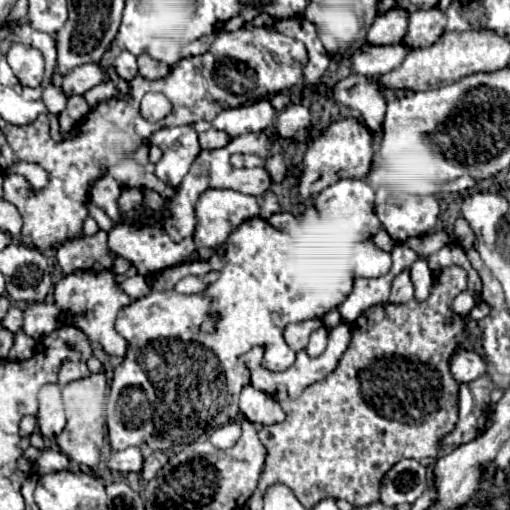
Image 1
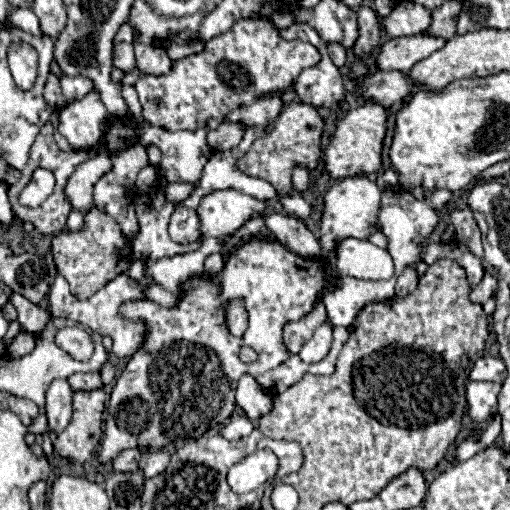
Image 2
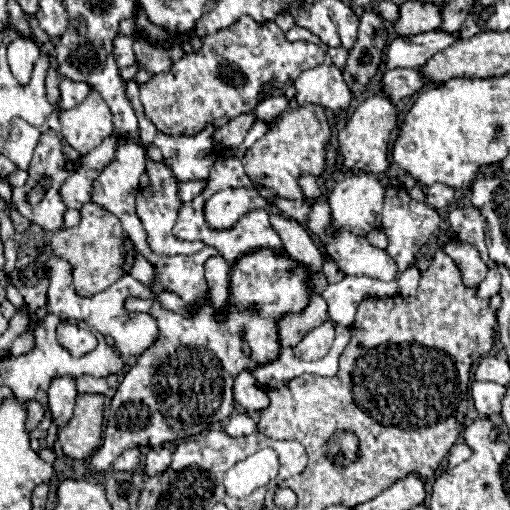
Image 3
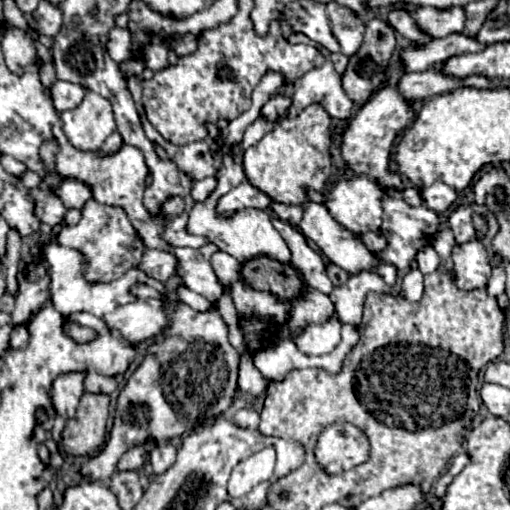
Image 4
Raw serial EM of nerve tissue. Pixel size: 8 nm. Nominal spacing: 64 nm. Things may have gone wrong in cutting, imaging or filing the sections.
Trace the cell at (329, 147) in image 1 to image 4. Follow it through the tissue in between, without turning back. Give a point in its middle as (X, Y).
(382, 120)

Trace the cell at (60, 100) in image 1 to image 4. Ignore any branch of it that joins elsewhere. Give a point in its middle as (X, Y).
(47, 74)

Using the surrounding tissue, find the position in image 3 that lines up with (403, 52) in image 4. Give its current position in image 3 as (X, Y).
(397, 47)

